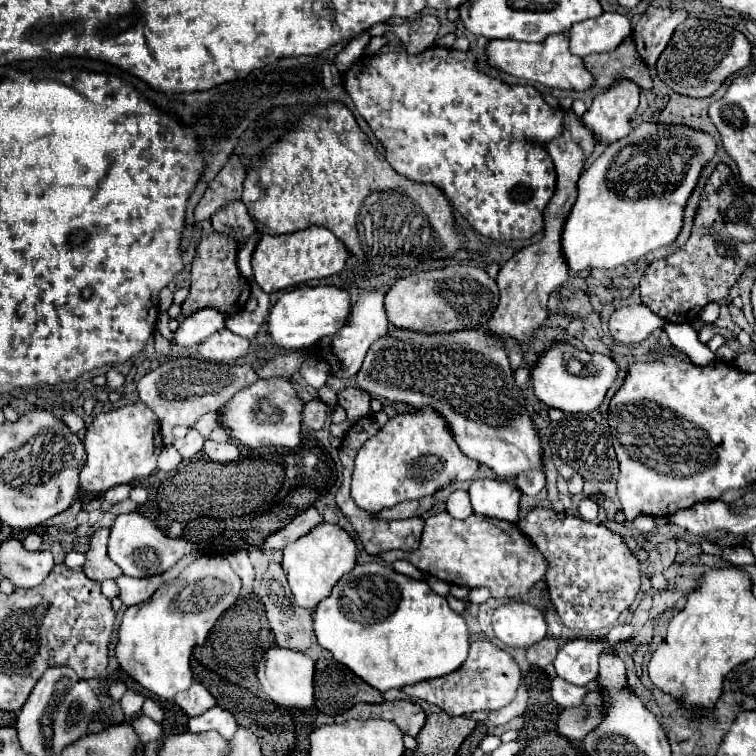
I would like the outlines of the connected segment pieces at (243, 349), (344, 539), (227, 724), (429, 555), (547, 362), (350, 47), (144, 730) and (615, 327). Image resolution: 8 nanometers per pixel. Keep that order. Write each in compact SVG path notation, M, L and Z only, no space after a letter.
M227 328L219 330L203 344L199 344L201 358L219 364L235 364L235 360L247 356L247 352L249 352L249 340L233 334Z
M329 522L317 524L311 532L301 536L293 544L287 544L283 548L281 564L283 564L285 576L289 580L289 588L293 592L295 602L303 608L315 608L315 604L319 604L319 600L329 596L333 584L343 574L351 572L351 568L355 566L355 558L357 558L355 540L341 526L329 524Z
M219 706L207 710L201 716L195 716L189 720L189 730L191 732L209 732L215 730L219 732L225 740L231 740L235 730L237 730L237 722L233 718L233 714L229 710L223 710Z
M449 512L433 514L425 520L421 534L421 544L413 552L389 550L381 552L379 560L393 564L395 560L407 560L417 566L421 572L437 576L449 584L459 586L487 586L491 588L493 598L511 600L525 594L535 582L545 576L545 558L541 552L531 546L529 538L515 526L505 520L493 520L489 516L471 514L467 520L455 520Z
M555 344L549 348L533 368L533 390L535 396L547 404L549 408L559 408L563 412L571 414L583 414L583 412L593 412L601 406L607 390L615 382L619 372L619 366L611 356L603 354L589 354L581 352L569 344Z
M365 32L365 34L361 34L361 36L353 38L353 40L351 40L351 42L337 54L335 64L337 64L339 72L347 72L347 70L349 70L349 66L361 56L361 52L363 52L365 44L369 42L369 38L371 38L371 36Z
M139 716L137 720L133 720L131 724L135 728L135 732L139 732L139 738L141 742L151 742L151 740L163 740L165 738L165 732L161 728L161 724L153 722L151 718L147 716Z
M631 304L625 308L617 308L609 318L609 332L617 342L633 344L645 340L657 328L661 328L665 320L653 314L645 304Z

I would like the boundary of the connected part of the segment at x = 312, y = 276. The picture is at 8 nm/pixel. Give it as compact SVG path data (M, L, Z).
M311 226L303 232L293 232L283 236L269 236L269 234L261 236L251 256L251 266L255 282L261 286L263 292L271 294L277 290L285 290L293 284L333 276L343 270L347 258L349 254L343 242L337 240L337 236L333 236L327 228Z

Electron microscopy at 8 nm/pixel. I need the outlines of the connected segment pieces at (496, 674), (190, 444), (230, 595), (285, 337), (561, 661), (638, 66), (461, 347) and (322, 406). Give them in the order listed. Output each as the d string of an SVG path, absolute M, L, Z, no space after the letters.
M477 640L471 644L469 658L457 672L435 678L435 680L425 680L425 682L417 682L411 686L403 686L401 692L409 698L421 698L429 704L435 704L441 710L445 710L449 716L465 716L465 714L479 712L479 710L491 712L491 710L503 708L515 698L519 684L521 684L521 670L515 664L515 660L499 646L487 640Z
M191 430L185 438L179 438L177 440L177 450L179 450L179 454L183 458L191 458L193 454L197 454L203 448L203 442L205 440L195 430Z
M201 556L187 570L183 570L173 582L163 584L149 600L129 606L123 614L119 626L119 638L115 646L115 658L123 672L127 672L135 682L139 682L145 690L155 694L161 700L173 700L177 692L187 690L193 682L189 656L193 646L203 644L215 620L239 598L241 580L233 572L231 564L221 556Z
M301 286L285 292L269 312L269 332L279 348L301 350L317 344L325 336L333 336L349 324L351 296L337 286Z
M627 624L611 628L611 632L601 640L575 638L565 642L553 662L557 676L561 676L571 684L587 686L599 676L601 654L609 652L619 640L630 638L632 634L633 627Z
M627 38L617 50L605 54L589 54L583 58L595 78L595 90L605 92L621 80L635 82L641 90L651 90L649 70L637 56L633 38Z
M389 326L387 336L377 340L367 352L363 368L357 374L357 386L371 396L385 398L389 402L405 402L413 408L437 408L437 412L441 412L449 422L459 448L469 458L489 466L497 474L497 480L517 478L523 470L545 470L541 438L533 424L533 416L525 406L525 396L515 384L503 342L497 342L483 330L453 332L445 336L421 336Z
M315 398L315 400L311 400L311 402L307 402L307 404L303 406L303 424L307 424L309 428L319 430L319 428L323 426L325 416L327 416L329 412L331 412L331 406L325 404L323 400Z

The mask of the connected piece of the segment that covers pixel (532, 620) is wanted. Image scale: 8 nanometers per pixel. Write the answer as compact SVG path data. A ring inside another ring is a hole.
M507 602L493 612L493 632L507 646L527 648L547 636L547 622L539 608Z

